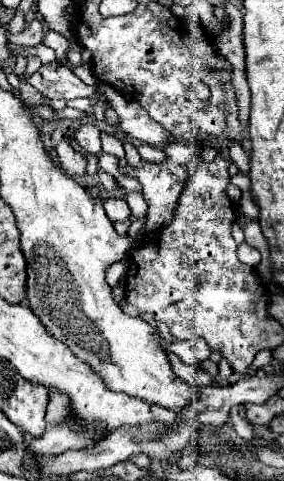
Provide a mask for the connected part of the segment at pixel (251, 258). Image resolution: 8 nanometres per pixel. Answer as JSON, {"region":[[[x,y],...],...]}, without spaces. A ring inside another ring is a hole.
{"region":[[[245,241],[239,245],[237,255],[239,255],[239,259],[241,259],[245,265],[249,265],[249,267],[257,267],[257,265],[261,263],[261,253],[259,253],[255,247],[247,245]]]}

